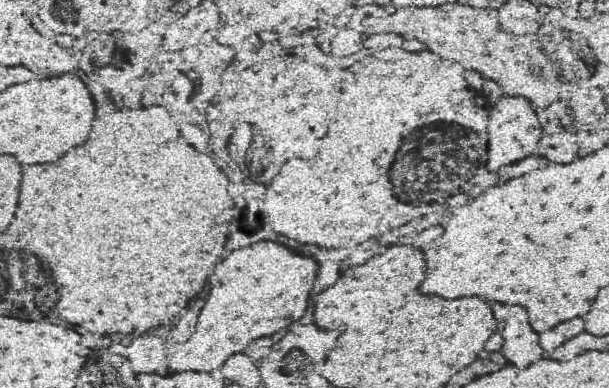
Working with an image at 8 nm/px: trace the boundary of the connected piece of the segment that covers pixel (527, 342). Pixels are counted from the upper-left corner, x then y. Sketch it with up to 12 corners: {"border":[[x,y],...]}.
{"border":[[522,306],[500,326],[500,354],[528,368],[544,354]]}

